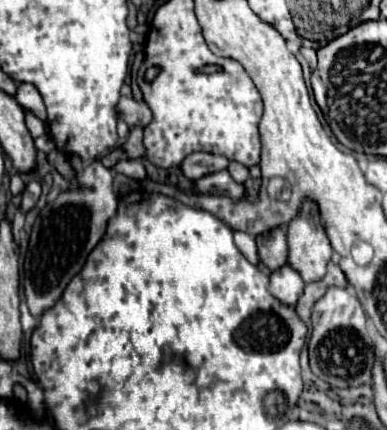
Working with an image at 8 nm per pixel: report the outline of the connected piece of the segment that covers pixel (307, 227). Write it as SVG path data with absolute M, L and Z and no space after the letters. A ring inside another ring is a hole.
M305 202L303 210L287 226L289 242L289 266L301 272L301 278L317 282L325 276L327 262L331 260L333 248L325 236L319 210L313 202Z

